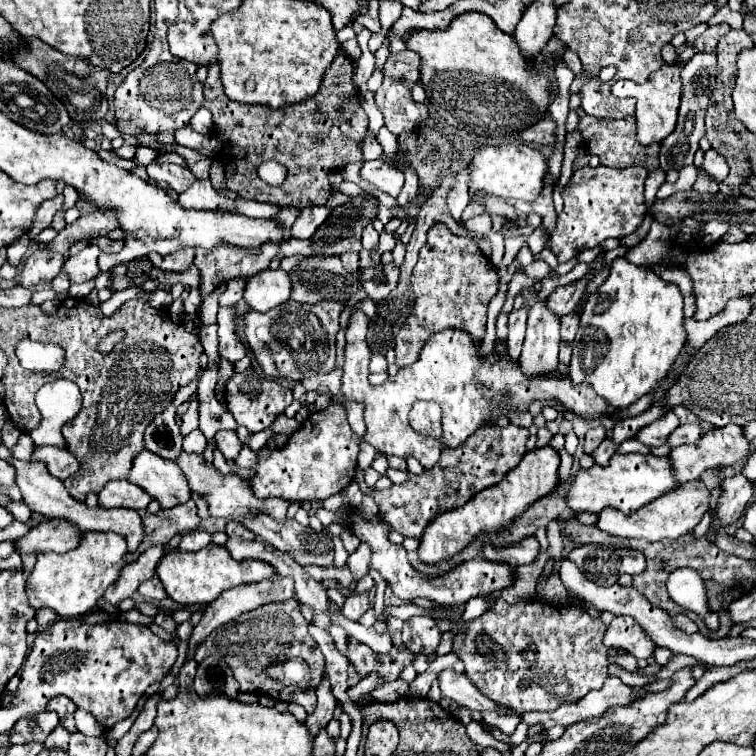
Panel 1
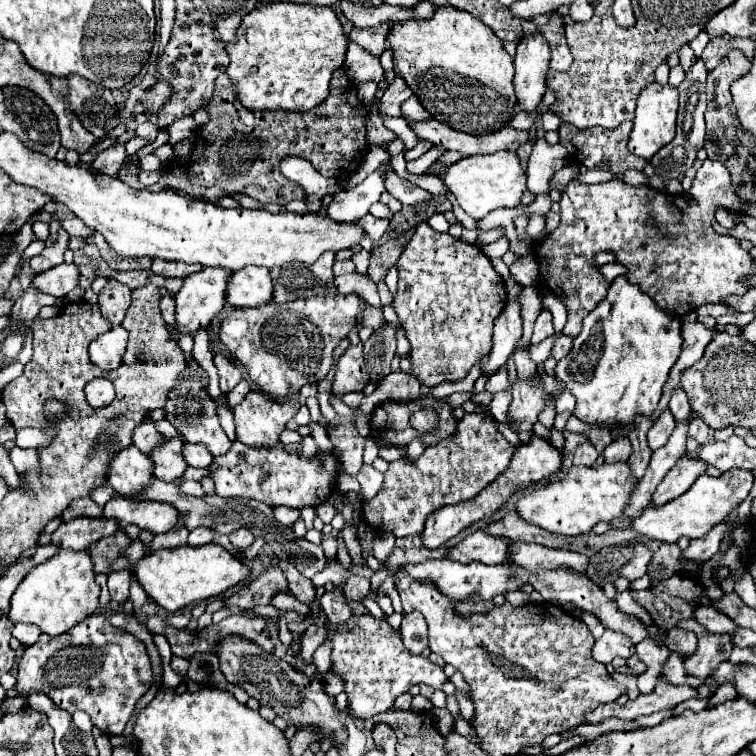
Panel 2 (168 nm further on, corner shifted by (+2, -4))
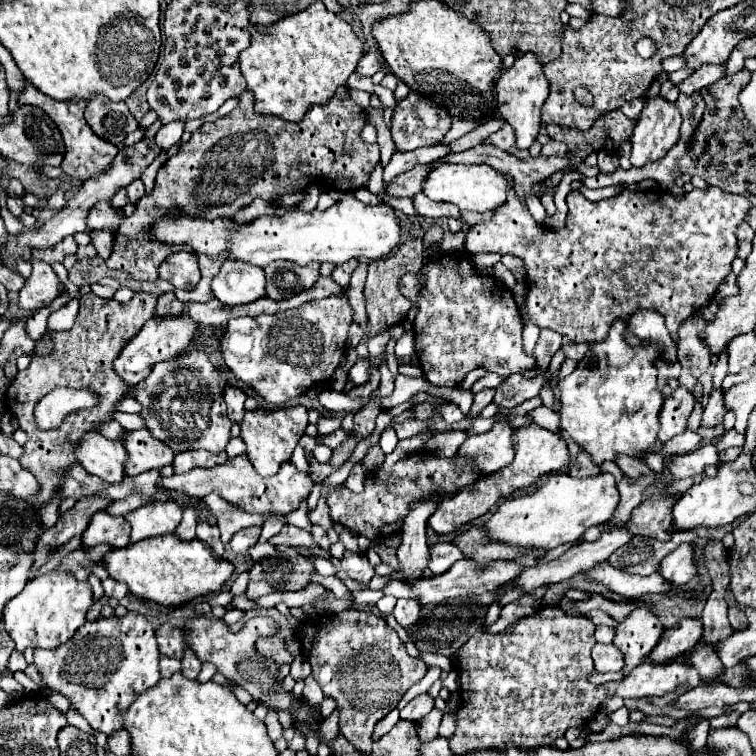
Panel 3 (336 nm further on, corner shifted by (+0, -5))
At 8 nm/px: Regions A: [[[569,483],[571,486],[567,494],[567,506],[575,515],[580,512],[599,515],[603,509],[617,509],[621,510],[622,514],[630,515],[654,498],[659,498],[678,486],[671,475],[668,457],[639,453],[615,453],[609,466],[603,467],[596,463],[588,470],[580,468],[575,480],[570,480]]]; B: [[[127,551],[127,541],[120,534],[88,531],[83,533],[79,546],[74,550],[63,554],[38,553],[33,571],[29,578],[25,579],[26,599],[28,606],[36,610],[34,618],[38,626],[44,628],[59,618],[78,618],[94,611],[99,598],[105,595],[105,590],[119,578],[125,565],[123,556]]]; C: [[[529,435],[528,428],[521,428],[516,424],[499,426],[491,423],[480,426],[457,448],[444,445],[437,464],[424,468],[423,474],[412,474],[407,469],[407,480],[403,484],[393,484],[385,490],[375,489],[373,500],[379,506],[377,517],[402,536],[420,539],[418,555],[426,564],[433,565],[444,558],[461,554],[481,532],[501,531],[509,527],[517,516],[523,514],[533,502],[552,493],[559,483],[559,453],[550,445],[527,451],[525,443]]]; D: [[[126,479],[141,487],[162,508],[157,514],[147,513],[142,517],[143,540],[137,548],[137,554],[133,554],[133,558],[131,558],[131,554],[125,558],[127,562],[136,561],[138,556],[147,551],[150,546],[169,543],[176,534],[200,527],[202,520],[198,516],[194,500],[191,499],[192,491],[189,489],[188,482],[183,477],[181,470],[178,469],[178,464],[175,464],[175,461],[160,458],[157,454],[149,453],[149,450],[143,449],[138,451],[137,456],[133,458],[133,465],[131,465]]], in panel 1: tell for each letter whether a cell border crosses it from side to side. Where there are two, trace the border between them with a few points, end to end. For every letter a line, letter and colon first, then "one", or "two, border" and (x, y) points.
A: one
B: two, border (36, 611), (41, 607), (48, 607), (59, 617)
C: two, border (528, 451), (496, 484), (485, 487), (456, 508), (439, 512), (426, 525), (420, 538)
D: two, border (190, 499), (171, 508), (161, 509)

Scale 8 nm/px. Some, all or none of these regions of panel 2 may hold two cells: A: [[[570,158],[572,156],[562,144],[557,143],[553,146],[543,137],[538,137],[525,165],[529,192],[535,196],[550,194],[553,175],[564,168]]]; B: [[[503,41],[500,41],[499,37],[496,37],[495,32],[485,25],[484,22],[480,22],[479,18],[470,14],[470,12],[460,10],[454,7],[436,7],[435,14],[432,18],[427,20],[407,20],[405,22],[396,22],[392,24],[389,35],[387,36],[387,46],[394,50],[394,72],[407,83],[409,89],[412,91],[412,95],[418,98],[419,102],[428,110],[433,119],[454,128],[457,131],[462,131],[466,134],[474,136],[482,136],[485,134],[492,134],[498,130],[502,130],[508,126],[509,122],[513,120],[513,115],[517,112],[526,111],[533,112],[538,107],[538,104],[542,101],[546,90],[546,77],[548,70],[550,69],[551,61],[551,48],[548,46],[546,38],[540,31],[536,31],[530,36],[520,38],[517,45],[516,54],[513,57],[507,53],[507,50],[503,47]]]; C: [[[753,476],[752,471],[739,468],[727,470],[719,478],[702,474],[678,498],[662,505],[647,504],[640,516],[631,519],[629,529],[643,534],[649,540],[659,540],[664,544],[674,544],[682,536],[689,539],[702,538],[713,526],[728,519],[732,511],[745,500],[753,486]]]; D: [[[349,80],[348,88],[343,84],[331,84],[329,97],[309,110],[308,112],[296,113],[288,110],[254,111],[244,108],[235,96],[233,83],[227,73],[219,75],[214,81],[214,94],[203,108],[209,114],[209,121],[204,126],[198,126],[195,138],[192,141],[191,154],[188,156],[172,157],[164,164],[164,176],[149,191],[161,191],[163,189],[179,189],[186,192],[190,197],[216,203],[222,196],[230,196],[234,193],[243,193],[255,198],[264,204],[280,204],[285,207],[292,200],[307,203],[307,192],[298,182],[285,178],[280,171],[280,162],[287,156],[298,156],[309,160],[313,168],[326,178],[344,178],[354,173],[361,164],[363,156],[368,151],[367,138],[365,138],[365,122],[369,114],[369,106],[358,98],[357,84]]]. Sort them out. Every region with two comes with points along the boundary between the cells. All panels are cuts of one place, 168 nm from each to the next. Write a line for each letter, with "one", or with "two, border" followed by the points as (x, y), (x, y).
A: one
B: two, border (514, 58), (512, 83), (515, 100), (520, 109)
C: one
D: one

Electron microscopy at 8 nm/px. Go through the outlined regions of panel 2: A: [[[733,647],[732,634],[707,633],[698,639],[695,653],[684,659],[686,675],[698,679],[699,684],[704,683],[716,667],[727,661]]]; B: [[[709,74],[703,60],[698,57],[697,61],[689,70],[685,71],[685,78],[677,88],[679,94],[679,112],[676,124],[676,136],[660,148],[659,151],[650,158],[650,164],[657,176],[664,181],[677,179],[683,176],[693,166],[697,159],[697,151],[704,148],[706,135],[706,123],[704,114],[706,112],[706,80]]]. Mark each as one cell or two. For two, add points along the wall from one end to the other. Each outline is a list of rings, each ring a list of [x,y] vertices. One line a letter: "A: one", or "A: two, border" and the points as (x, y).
A: one
B: one

